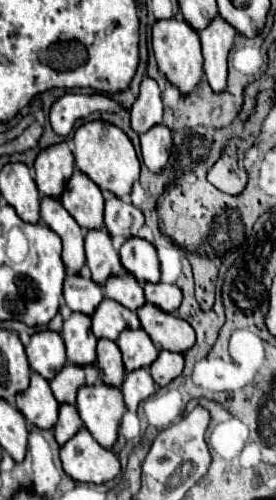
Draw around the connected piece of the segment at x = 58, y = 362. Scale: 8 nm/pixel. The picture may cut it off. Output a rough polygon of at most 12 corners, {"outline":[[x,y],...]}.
{"outline":[[40,331],[26,347],[30,369],[50,381],[66,351],[56,331]]}

